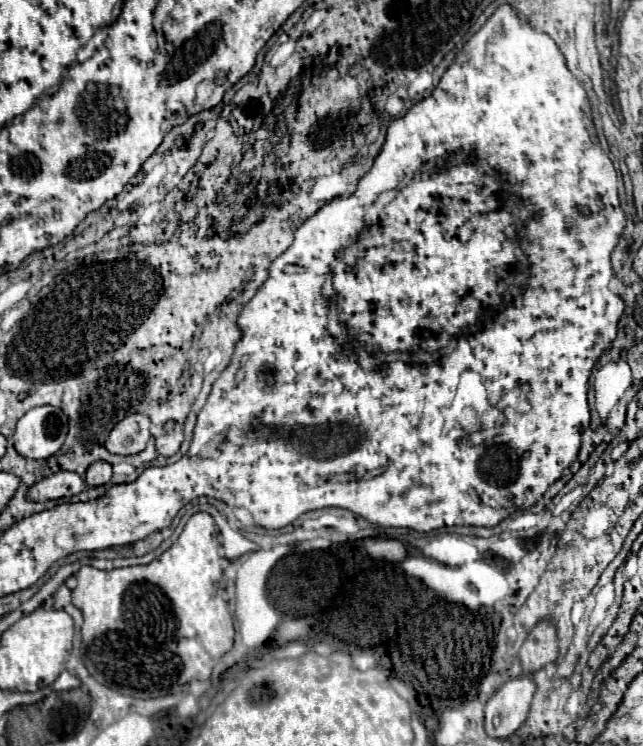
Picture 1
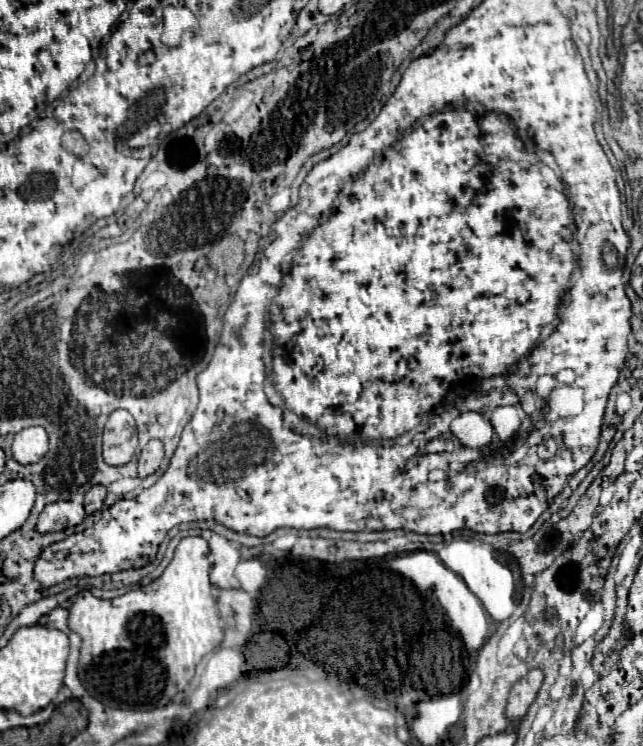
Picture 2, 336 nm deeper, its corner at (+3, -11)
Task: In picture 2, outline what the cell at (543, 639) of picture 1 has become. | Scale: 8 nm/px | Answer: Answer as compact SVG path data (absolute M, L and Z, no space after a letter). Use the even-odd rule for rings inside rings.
M531 669L523 679L519 679L507 699L507 719L511 721L511 729L517 729L523 717L527 715L531 703L537 697L537 691L543 683L543 671L541 669Z

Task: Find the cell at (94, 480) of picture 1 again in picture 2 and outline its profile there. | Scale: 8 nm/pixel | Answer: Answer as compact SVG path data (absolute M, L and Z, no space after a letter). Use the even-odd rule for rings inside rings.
M95 485L87 491L85 495L85 511L87 515L99 511L103 507L103 501L105 501L105 495L107 495L107 489L103 485Z

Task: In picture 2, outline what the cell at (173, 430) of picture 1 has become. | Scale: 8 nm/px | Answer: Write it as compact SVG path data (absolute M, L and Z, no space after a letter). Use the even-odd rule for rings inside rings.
M153 439L153 441L149 441L145 445L145 449L139 455L139 467L137 467L139 477L151 475L159 467L161 461L163 461L163 443L157 441L157 439Z

